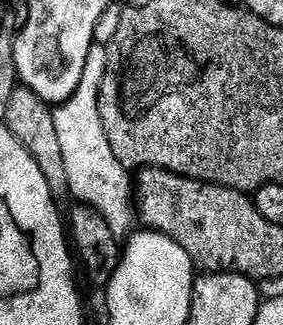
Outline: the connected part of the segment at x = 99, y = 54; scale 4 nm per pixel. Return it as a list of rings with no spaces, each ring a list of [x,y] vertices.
[[[94,44],[84,63],[84,75],[80,75],[76,91],[68,100],[61,102],[52,114],[56,136],[60,139],[60,155],[64,159],[64,175],[69,196],[74,196],[73,200],[77,204],[96,210],[106,220],[115,236],[122,239],[135,228],[133,225],[136,225],[136,206],[132,200],[131,174],[116,159],[116,155],[112,155],[112,143],[108,143],[108,135],[104,135],[104,127],[100,123],[98,96],[105,70],[106,50],[103,46]]]

